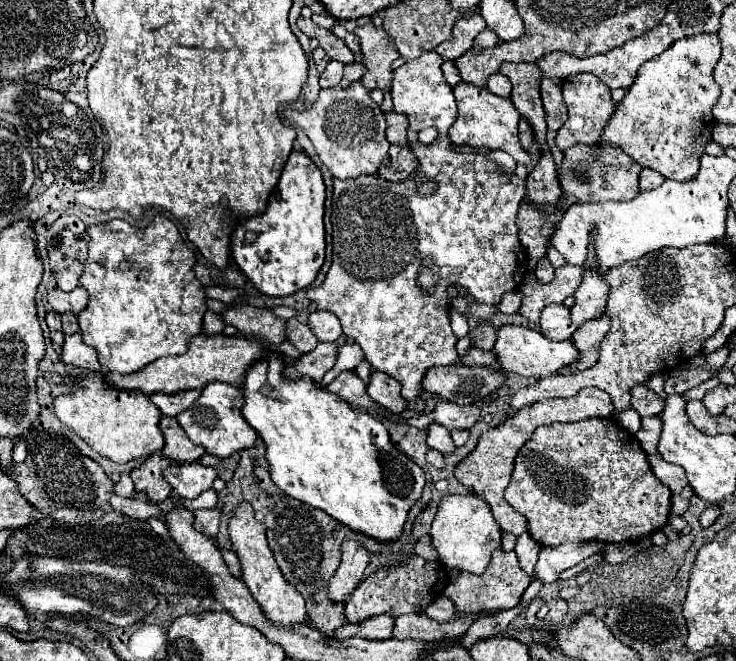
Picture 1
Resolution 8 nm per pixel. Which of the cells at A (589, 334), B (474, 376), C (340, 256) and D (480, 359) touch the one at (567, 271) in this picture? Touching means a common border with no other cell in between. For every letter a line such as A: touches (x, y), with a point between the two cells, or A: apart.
A: apart
B: apart
C: touches (523, 278)
D: apart

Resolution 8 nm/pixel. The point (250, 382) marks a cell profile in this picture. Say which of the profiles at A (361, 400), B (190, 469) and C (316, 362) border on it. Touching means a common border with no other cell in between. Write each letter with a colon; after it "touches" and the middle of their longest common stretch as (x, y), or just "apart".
A: touches (350, 403)
B: apart
C: touches (297, 379)

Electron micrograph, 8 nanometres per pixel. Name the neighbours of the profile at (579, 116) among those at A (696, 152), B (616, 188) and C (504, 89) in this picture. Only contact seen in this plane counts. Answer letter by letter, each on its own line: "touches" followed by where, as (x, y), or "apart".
A: touches (606, 123)
B: touches (581, 144)
C: apart

